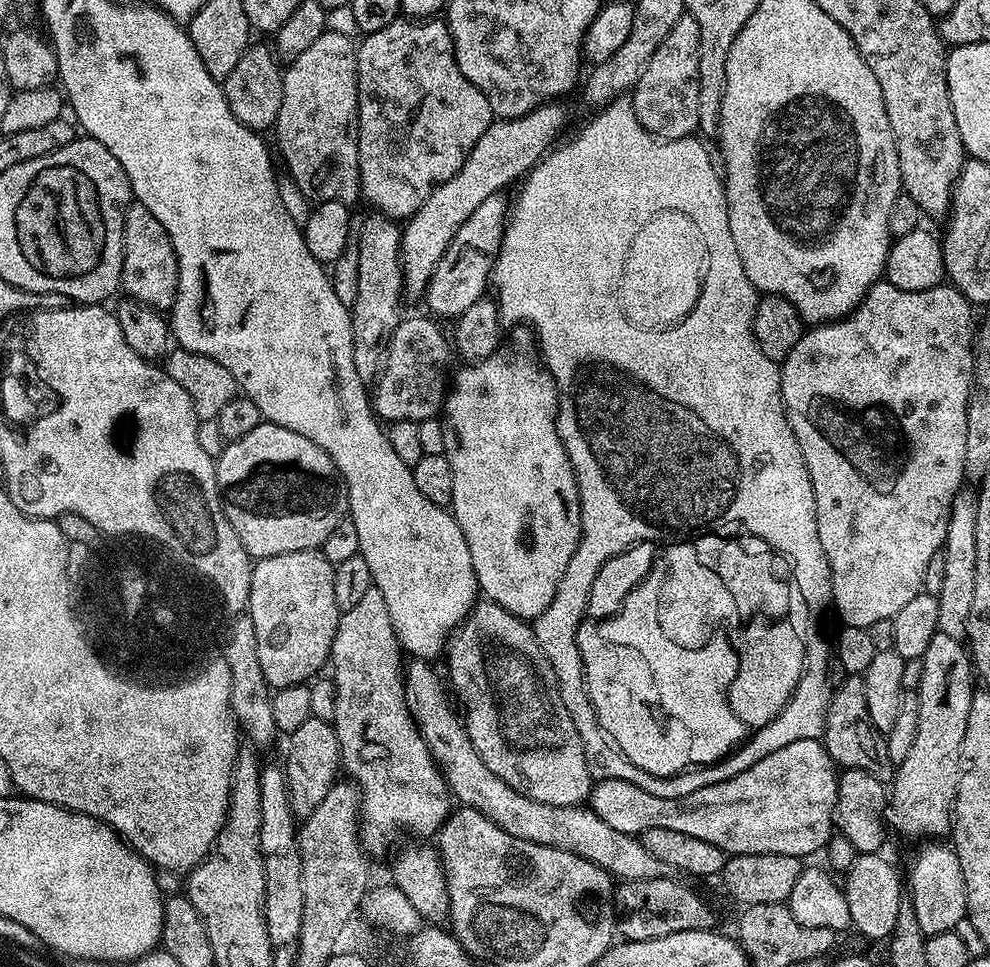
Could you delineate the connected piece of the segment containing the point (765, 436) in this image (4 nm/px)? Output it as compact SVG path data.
M631 99L611 100L597 112L600 113L569 144L561 143L555 150L549 151L548 155L523 177L519 185L520 193L517 194L516 201L513 199L510 204L510 215L504 226L502 246L496 256L496 266L492 269L490 277L495 288L496 284L500 284L496 288L494 299L496 307L500 310L501 321L508 316L516 316L516 294L522 294L522 286L590 286L590 324L572 324L572 316L580 316L580 308L572 308L572 300L564 300L564 308L556 308L556 316L564 316L564 324L548 324L548 340L572 340L572 348L556 348L556 356L547 356L542 363L554 378L556 388L560 392L556 429L572 463L576 485L580 491L580 541L570 558L570 563L566 565L566 574L562 574L562 582L558 582L558 590L554 590L554 602L550 602L550 606L546 606L546 610L542 610L542 614L538 619L531 621L531 625L533 634L538 638L538 646L542 646L542 654L546 654L558 678L558 690L562 694L562 702L582 738L582 750L586 750L586 766L590 770L593 781L621 780L626 786L637 788L646 794L655 794L657 798L686 798L686 794L694 794L694 790L702 790L702 786L714 786L714 782L729 780L734 778L734 774L742 774L742 770L750 770L754 762L762 762L766 754L774 754L774 750L782 750L782 746L790 746L790 742L820 740L823 737L828 702L832 699L834 691L827 684L826 678L826 662L830 655L829 641L827 644L824 640L810 640L810 638L804 640L804 673L796 683L792 697L769 724L755 729L749 735L752 737L749 740L747 737L735 751L725 756L723 760L716 761L715 764L689 768L687 772L680 772L677 776L655 776L634 766L634 762L630 762L620 753L620 749L602 730L598 722L598 714L588 697L588 687L584 681L584 659L576 638L578 626L586 619L590 586L594 586L594 578L598 570L602 570L607 560L622 554L635 544L652 544L657 542L656 540L665 542L677 534L682 539L688 539L707 530L728 530L724 528L737 524L741 533L757 536L760 540L766 541L773 552L786 560L788 556L791 583L798 596L800 591L809 614L814 619L820 620L832 608L830 562L826 562L826 550L822 550L822 541L818 539L812 479L804 465L802 450L794 438L794 430L788 425L784 413L784 403L780 393L780 364L766 358L766 354L758 350L752 333L752 319L758 293L750 278L746 278L746 270L742 270L742 260L738 258L738 250L734 250L734 238L730 238L728 203L724 197L724 181L717 165L716 168L712 165L711 154L696 141L696 138L661 140L650 135L642 126L642 122L638 122Z

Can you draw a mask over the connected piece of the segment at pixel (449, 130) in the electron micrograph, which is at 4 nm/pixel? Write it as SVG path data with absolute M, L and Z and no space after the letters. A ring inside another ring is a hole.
M401 18L382 30L367 33L356 49L356 93L360 103L360 195L363 203L372 207L369 209L397 222L407 221L442 182L462 170L462 162L466 162L470 150L474 150L478 138L486 134L494 119L490 102L486 102L478 86L471 84L462 70L458 70L452 35L447 23L440 18L424 18L419 22Z

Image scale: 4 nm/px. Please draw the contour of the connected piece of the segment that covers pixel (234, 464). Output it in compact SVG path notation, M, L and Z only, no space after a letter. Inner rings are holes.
M261 422L258 426L254 426L254 430L250 430L250 434L242 434L242 438L227 441L222 454L215 457L215 461L216 489L220 492L220 502L224 506L226 518L230 522L230 526L234 526L234 530L238 534L242 546L248 551L248 555L256 560L265 560L278 554L311 552L319 549L326 542L330 530L334 530L334 526L338 526L338 522L342 522L349 515L348 490L344 487L344 482L340 479L340 471L334 466L330 454L326 454L326 450L322 450L322 446L314 446L314 442L310 442L310 438L302 438L302 434L294 434L294 430L286 430L286 426Z

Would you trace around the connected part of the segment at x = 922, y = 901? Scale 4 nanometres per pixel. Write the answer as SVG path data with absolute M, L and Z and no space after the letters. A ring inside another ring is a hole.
M928 842L912 860L912 869L906 872L906 888L914 902L914 914L925 937L956 929L968 915L966 882L962 878L962 866L956 857L955 848L944 842Z

